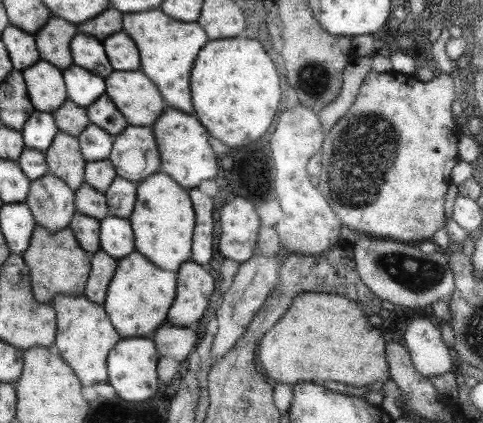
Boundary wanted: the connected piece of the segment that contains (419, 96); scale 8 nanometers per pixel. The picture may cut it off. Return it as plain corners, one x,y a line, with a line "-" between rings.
369,72
363,83
360,85
358,94
346,113
334,123
324,134
324,142
321,144
320,174
316,185
318,192
328,201
333,212
341,220
342,226
360,232
361,236
374,239
387,239
400,241
403,243
415,242
418,244
431,238
432,234
444,225
444,194
450,184
450,172
458,162
458,148
456,148
456,126
452,122
452,112
450,104
454,100
454,84
450,80
450,75
444,72
436,72
433,78
427,82
416,82
412,80
412,75
402,73
377,73

